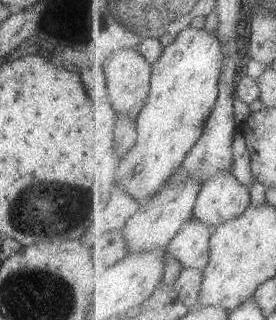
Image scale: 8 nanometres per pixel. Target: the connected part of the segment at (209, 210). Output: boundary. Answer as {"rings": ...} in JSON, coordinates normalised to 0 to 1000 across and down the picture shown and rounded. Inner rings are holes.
{"rings":[[[797,534],[736,578],[707,684],[783,713],[870,672],[917,641],[909,588],[844,534]]]}

